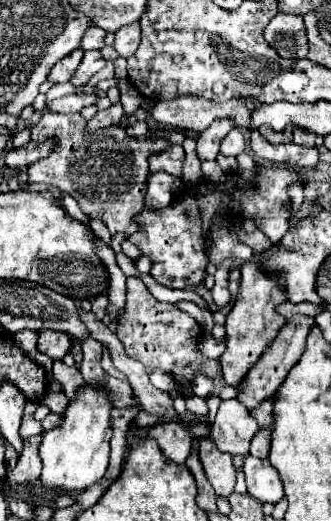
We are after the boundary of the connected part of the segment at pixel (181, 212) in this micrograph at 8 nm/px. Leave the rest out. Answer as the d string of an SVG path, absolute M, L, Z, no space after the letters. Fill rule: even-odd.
M257 167L257 179L247 185L235 185L235 181L227 181L225 185L197 185L187 187L183 191L183 199L173 201L161 211L149 211L143 209L137 215L137 221L143 223L143 231L137 231L131 235L131 243L135 243L143 255L149 255L153 259L151 277L171 289L191 289L201 283L205 275L207 265L207 235L211 229L211 223L217 215L229 215L231 207L233 213L243 213L247 219L255 219L257 227L273 241L279 243L279 239L289 229L289 209L285 203L291 199L287 193L287 187L293 181L301 181L299 175L291 169L281 167Z

